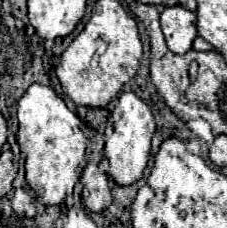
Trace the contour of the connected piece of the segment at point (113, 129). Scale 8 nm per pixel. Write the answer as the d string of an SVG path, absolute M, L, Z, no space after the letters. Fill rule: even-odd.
M127 91L119 97L113 113L107 119L105 127L105 157L109 161L109 175L117 185L133 185L143 177L143 171L149 161L151 137L155 133L155 117L151 107L141 101L133 91Z

